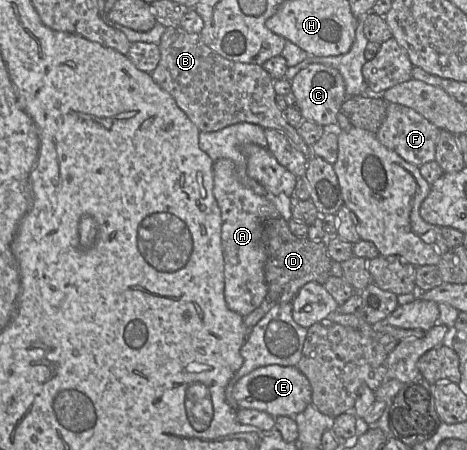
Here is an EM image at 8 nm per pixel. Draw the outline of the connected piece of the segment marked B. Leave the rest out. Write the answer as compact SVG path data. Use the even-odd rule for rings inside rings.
M180 26L166 27L158 46L161 57L151 77L175 99L200 131L217 131L235 123L250 122L281 132L306 159L313 156L312 147L283 117L275 101L274 80L262 65L226 59L207 46L200 34L189 33Z

